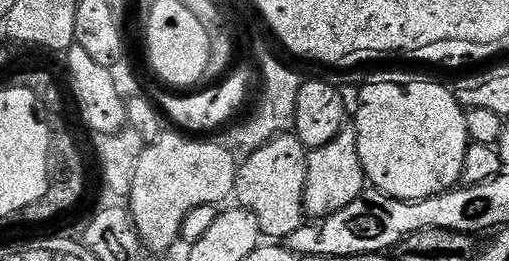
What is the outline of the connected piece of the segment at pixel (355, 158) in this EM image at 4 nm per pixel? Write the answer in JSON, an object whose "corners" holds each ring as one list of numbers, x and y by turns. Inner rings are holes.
{"corners":[[347,127,339,131,339,135,331,139,331,143,323,143,323,147,308,150,303,191,306,218,320,219,335,215,335,211,343,211,347,203,355,203,355,199,359,199,366,189,367,182,363,163,359,159,359,139,356,128]]}

